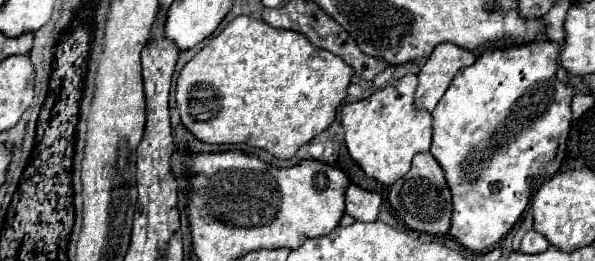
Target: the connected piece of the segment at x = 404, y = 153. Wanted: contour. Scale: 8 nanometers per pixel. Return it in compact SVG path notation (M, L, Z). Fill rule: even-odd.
M406 75L394 85L388 85L368 99L344 103L342 125L346 129L346 147L352 159L364 169L368 177L384 185L392 185L410 171L412 157L428 151L432 141L432 117L426 109L414 105L414 91L418 87L416 75Z

